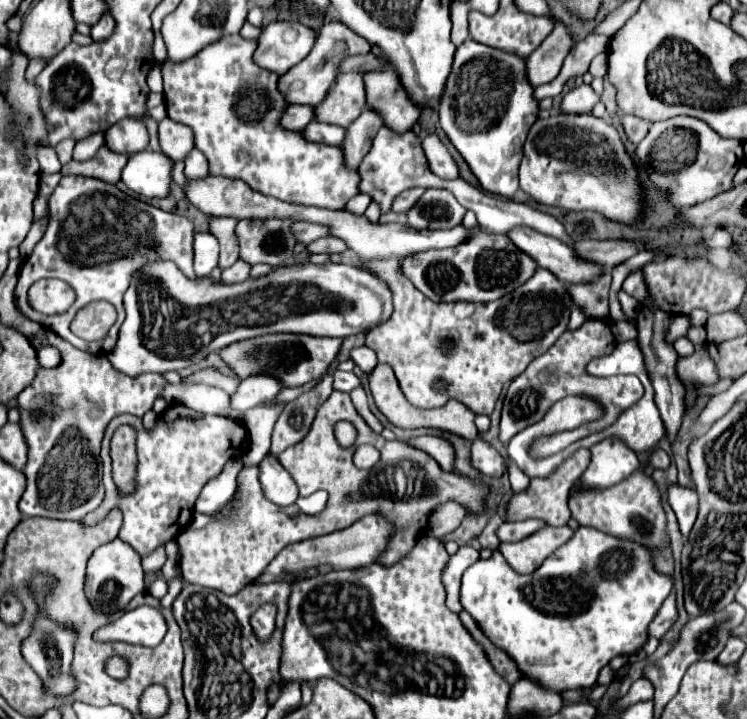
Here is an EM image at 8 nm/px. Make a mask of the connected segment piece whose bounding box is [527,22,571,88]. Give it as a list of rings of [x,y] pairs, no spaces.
[[[557,22],[553,34],[547,36],[545,42],[527,58],[529,84],[533,84],[535,88],[539,84],[551,82],[559,74],[569,50],[571,50],[571,36],[567,28],[561,22]]]

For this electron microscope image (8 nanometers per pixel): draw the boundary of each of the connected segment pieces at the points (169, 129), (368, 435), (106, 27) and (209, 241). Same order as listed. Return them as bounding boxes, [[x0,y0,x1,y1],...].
[[159,118,193,162],[177,392,491,594],[91,12,115,40],[193,232,219,276]]

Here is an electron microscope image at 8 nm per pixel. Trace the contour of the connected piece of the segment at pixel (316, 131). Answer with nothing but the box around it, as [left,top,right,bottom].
[301,122,347,146]

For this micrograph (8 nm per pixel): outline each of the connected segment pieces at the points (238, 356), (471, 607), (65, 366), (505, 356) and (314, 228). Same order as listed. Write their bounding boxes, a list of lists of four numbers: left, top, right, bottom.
[[221,334,341,386],[461,528,673,690],[17,329,233,520],[355,260,573,414],[293,222,329,244]]

